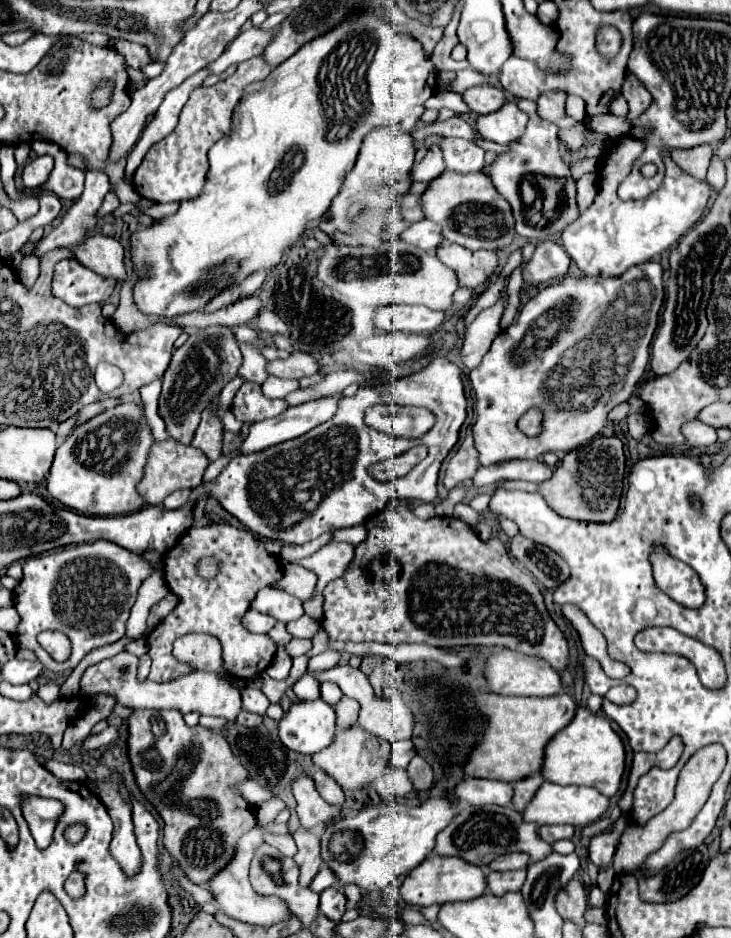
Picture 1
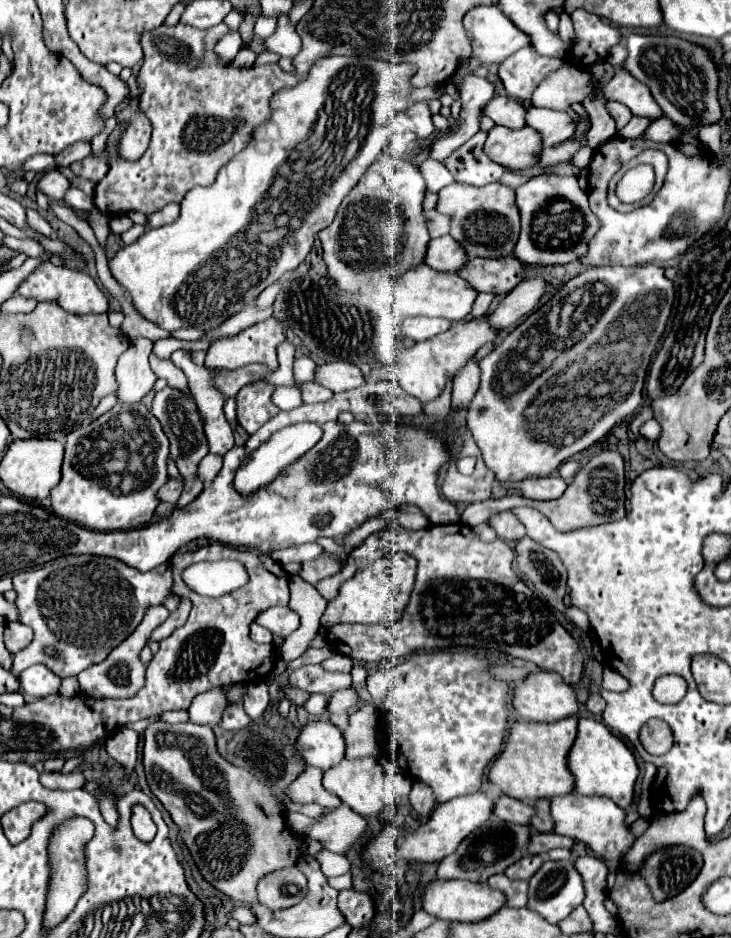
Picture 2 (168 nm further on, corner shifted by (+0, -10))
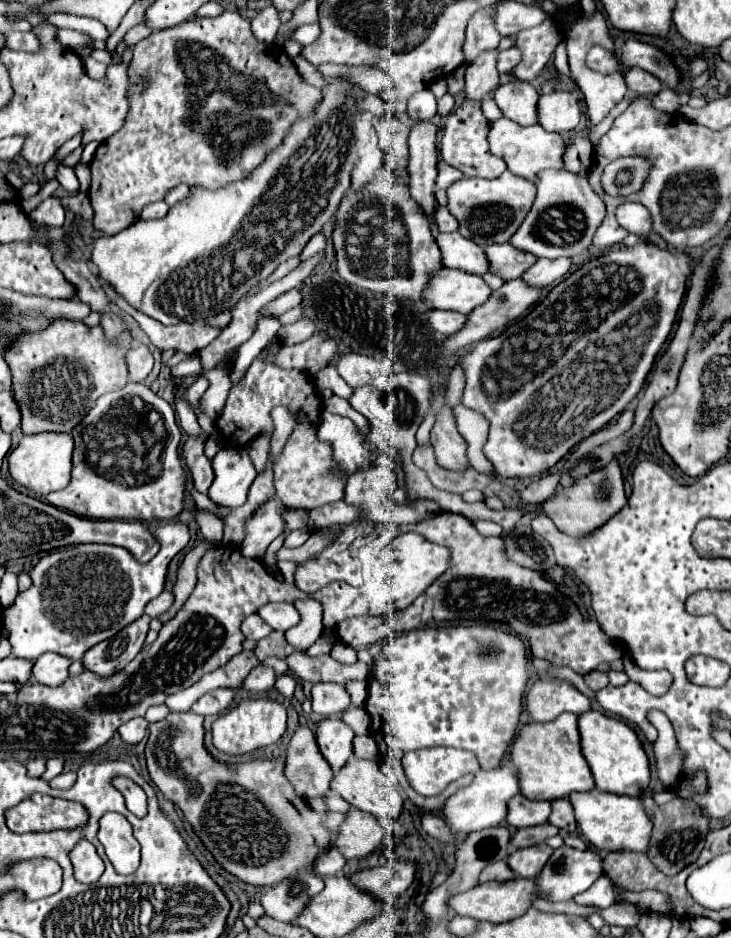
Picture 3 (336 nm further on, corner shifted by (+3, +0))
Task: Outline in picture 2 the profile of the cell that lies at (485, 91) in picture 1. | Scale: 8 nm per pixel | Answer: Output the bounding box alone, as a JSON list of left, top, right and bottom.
[482,96,526,128]

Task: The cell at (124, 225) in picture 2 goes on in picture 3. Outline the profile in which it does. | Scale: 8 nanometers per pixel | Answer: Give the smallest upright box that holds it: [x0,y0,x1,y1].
[61,192,93,220]

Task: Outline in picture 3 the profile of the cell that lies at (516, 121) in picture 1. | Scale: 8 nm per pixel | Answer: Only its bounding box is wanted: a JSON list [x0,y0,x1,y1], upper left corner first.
[489,118,565,182]

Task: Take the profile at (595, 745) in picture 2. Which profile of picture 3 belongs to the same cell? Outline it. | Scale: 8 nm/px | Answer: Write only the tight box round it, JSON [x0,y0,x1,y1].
[579,710,651,796]

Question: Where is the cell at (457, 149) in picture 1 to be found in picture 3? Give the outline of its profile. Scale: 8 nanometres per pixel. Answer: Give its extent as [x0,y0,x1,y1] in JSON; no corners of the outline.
[441,100,507,178]

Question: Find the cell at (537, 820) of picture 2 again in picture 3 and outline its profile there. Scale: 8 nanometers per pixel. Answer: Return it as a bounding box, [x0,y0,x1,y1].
[549,798,577,834]

